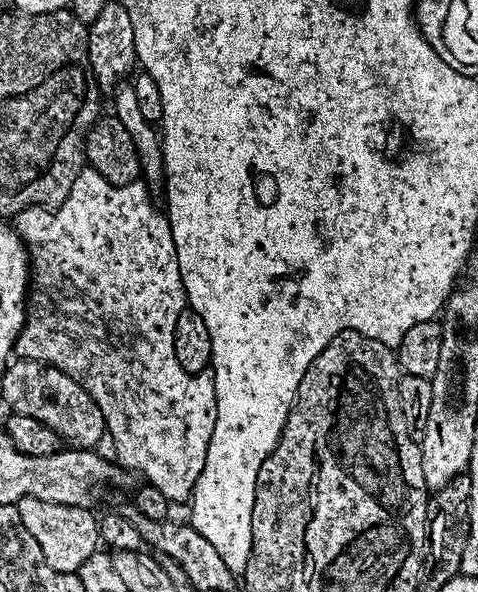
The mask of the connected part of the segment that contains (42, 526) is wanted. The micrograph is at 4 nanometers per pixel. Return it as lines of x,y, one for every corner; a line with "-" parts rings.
29,497
20,500
16,506
20,513
20,521
24,521
24,529
28,529
28,533
32,533
32,537
36,537
36,545
40,545
40,549
44,553
44,561
48,561
48,565
52,565
52,569
77,573
80,565
84,565
84,561
88,561
88,557
92,557
92,553
99,550
99,520
96,515
94,519
93,510
85,507
56,505
52,501
42,501

